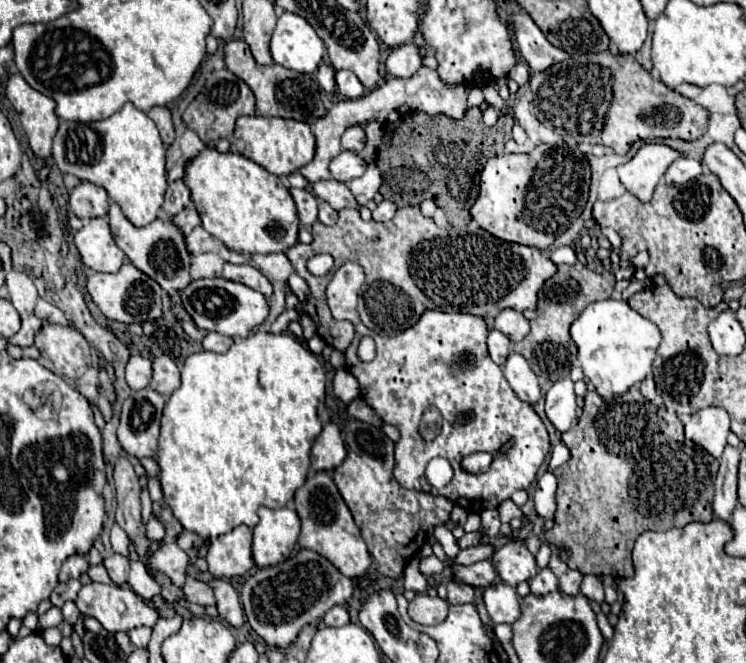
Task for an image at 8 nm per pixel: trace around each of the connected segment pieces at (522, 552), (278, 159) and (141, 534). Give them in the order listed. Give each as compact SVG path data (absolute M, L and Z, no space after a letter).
M508 541L504 547L500 547L494 553L492 563L500 579L512 587L522 581L530 581L538 573L534 555L526 549L524 543L518 541Z
M260 115L240 117L236 121L234 139L242 139L246 143L242 151L244 157L248 157L250 161L258 163L260 167L278 177L290 175L300 167L308 165L310 159L314 157L314 147L316 147L308 123L298 123L294 119L280 119L280 117L260 117Z
M120 457L114 469L116 479L116 523L125 530L136 547L136 553L144 565L148 565L152 541L146 537L146 525L140 515L140 485L134 467L126 457Z

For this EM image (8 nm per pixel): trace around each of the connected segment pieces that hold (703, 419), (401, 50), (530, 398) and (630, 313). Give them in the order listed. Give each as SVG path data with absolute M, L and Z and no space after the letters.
M706 407L690 415L684 425L686 439L706 449L712 457L720 457L730 433L730 415L722 407Z
M408 43L392 49L386 59L386 69L394 77L410 77L414 75L414 71L418 71L420 65L422 65L422 57L416 43Z
M510 353L510 359L504 365L504 377L508 379L512 391L516 393L520 401L530 403L530 405L536 405L540 401L542 391L538 385L538 377L522 355Z
M604 299L590 303L572 323L570 331L578 347L578 361L584 375L592 381L602 399L626 393L652 371L656 349L660 345L660 331L652 321L638 315L626 301Z

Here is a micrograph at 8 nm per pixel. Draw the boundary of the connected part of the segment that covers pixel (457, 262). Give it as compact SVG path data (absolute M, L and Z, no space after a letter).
M402 207L398 209L396 217L388 223L378 223L378 221L362 221L360 213L356 209L342 209L340 219L336 225L328 227L320 221L312 225L312 237L314 241L310 245L296 243L286 251L286 257L294 265L296 273L304 277L310 285L310 299L304 305L304 311L314 319L318 335L326 341L326 345L346 351L350 341L352 341L352 323L350 321L336 321L326 307L326 283L320 283L324 279L316 279L314 275L308 273L306 261L314 255L320 253L330 253L334 257L336 265L342 265L342 261L354 261L358 263L364 273L366 273L366 285L364 285L364 297L360 301L360 313L364 325L384 337L396 335L412 325L418 323L420 315L428 309L432 311L446 311L446 313L470 313L478 315L484 319L494 319L502 309L516 309L516 311L526 311L526 309L536 309L536 293L540 291L542 283L554 275L556 265L546 257L544 251L518 245L518 243L508 243L502 239L496 239L488 231L476 227L472 223L472 233L468 229L462 229L462 233L454 233L452 227L438 227L434 219L424 217L418 207Z

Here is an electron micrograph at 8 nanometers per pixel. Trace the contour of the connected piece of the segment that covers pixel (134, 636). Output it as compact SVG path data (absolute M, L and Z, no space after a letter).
M138 627L138 629L128 631L130 641L132 641L136 647L146 647L148 641L150 641L150 633L152 633L150 627Z

